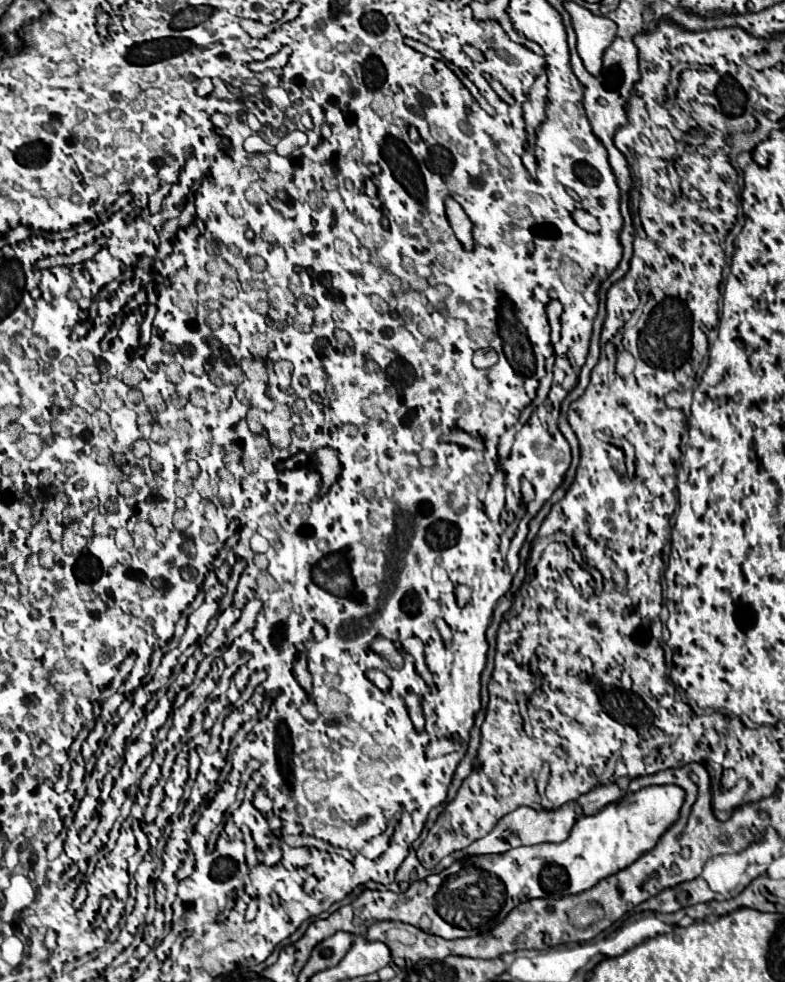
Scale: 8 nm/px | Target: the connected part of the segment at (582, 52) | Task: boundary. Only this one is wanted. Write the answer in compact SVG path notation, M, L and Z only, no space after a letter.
M565 3L573 25L577 27L577 51L589 73L601 73L601 59L605 49L615 39L615 23L609 17L593 15L577 3Z

